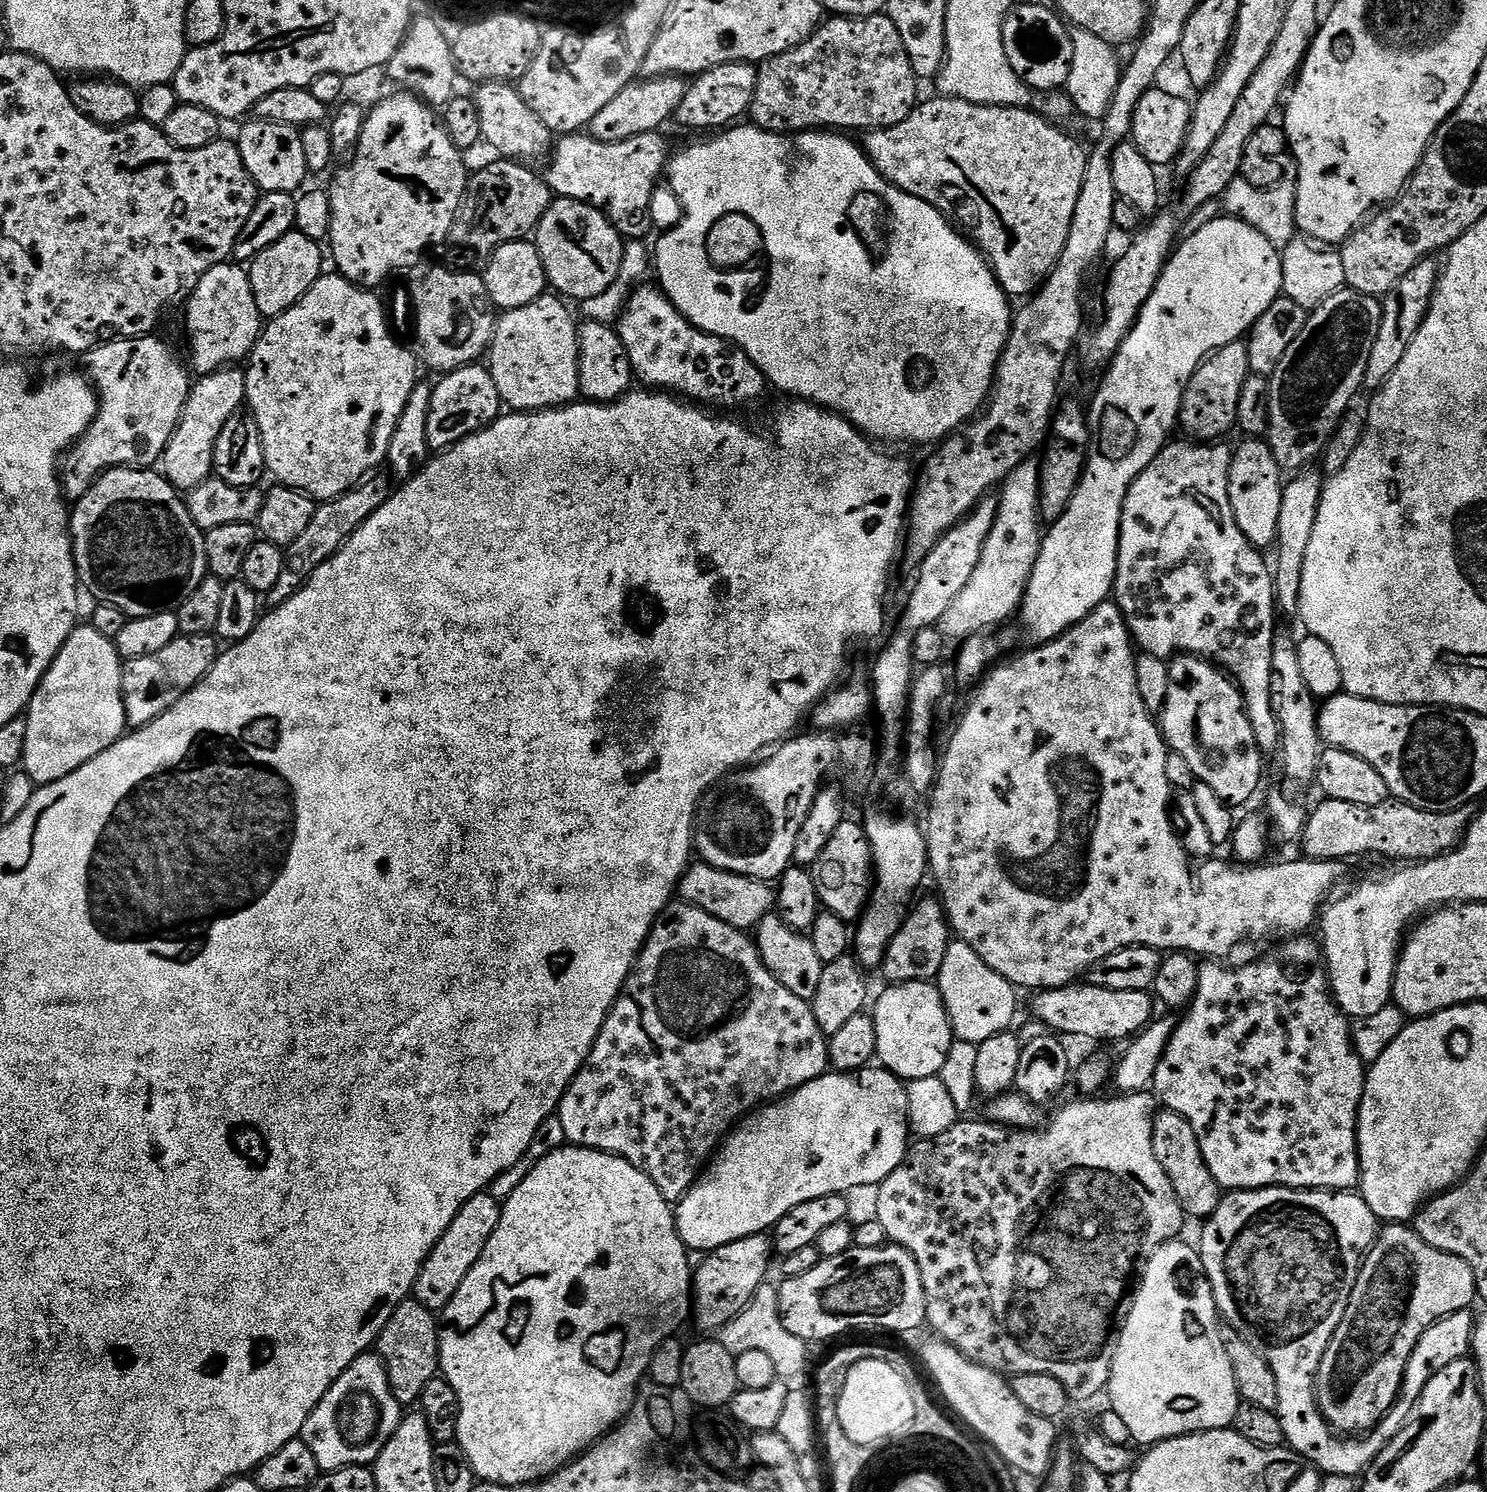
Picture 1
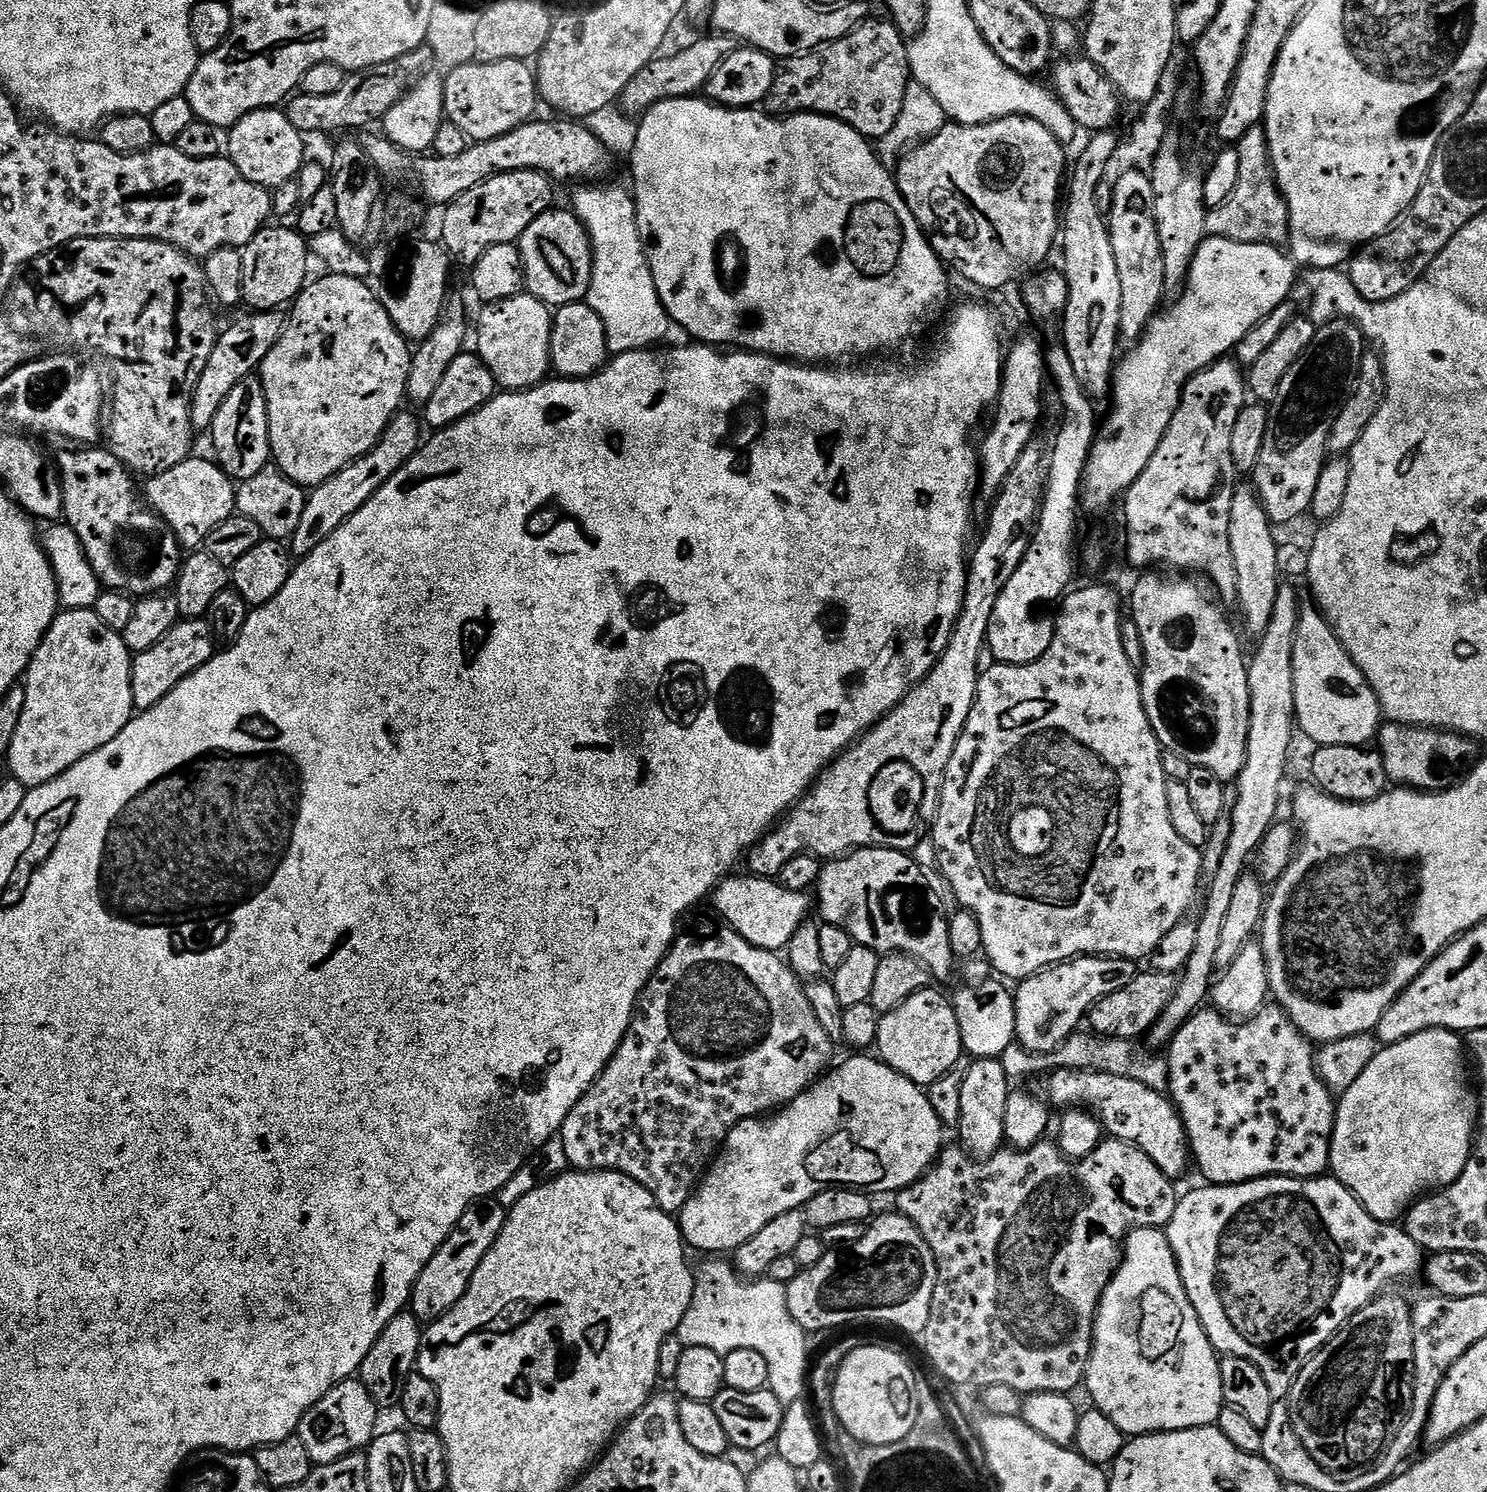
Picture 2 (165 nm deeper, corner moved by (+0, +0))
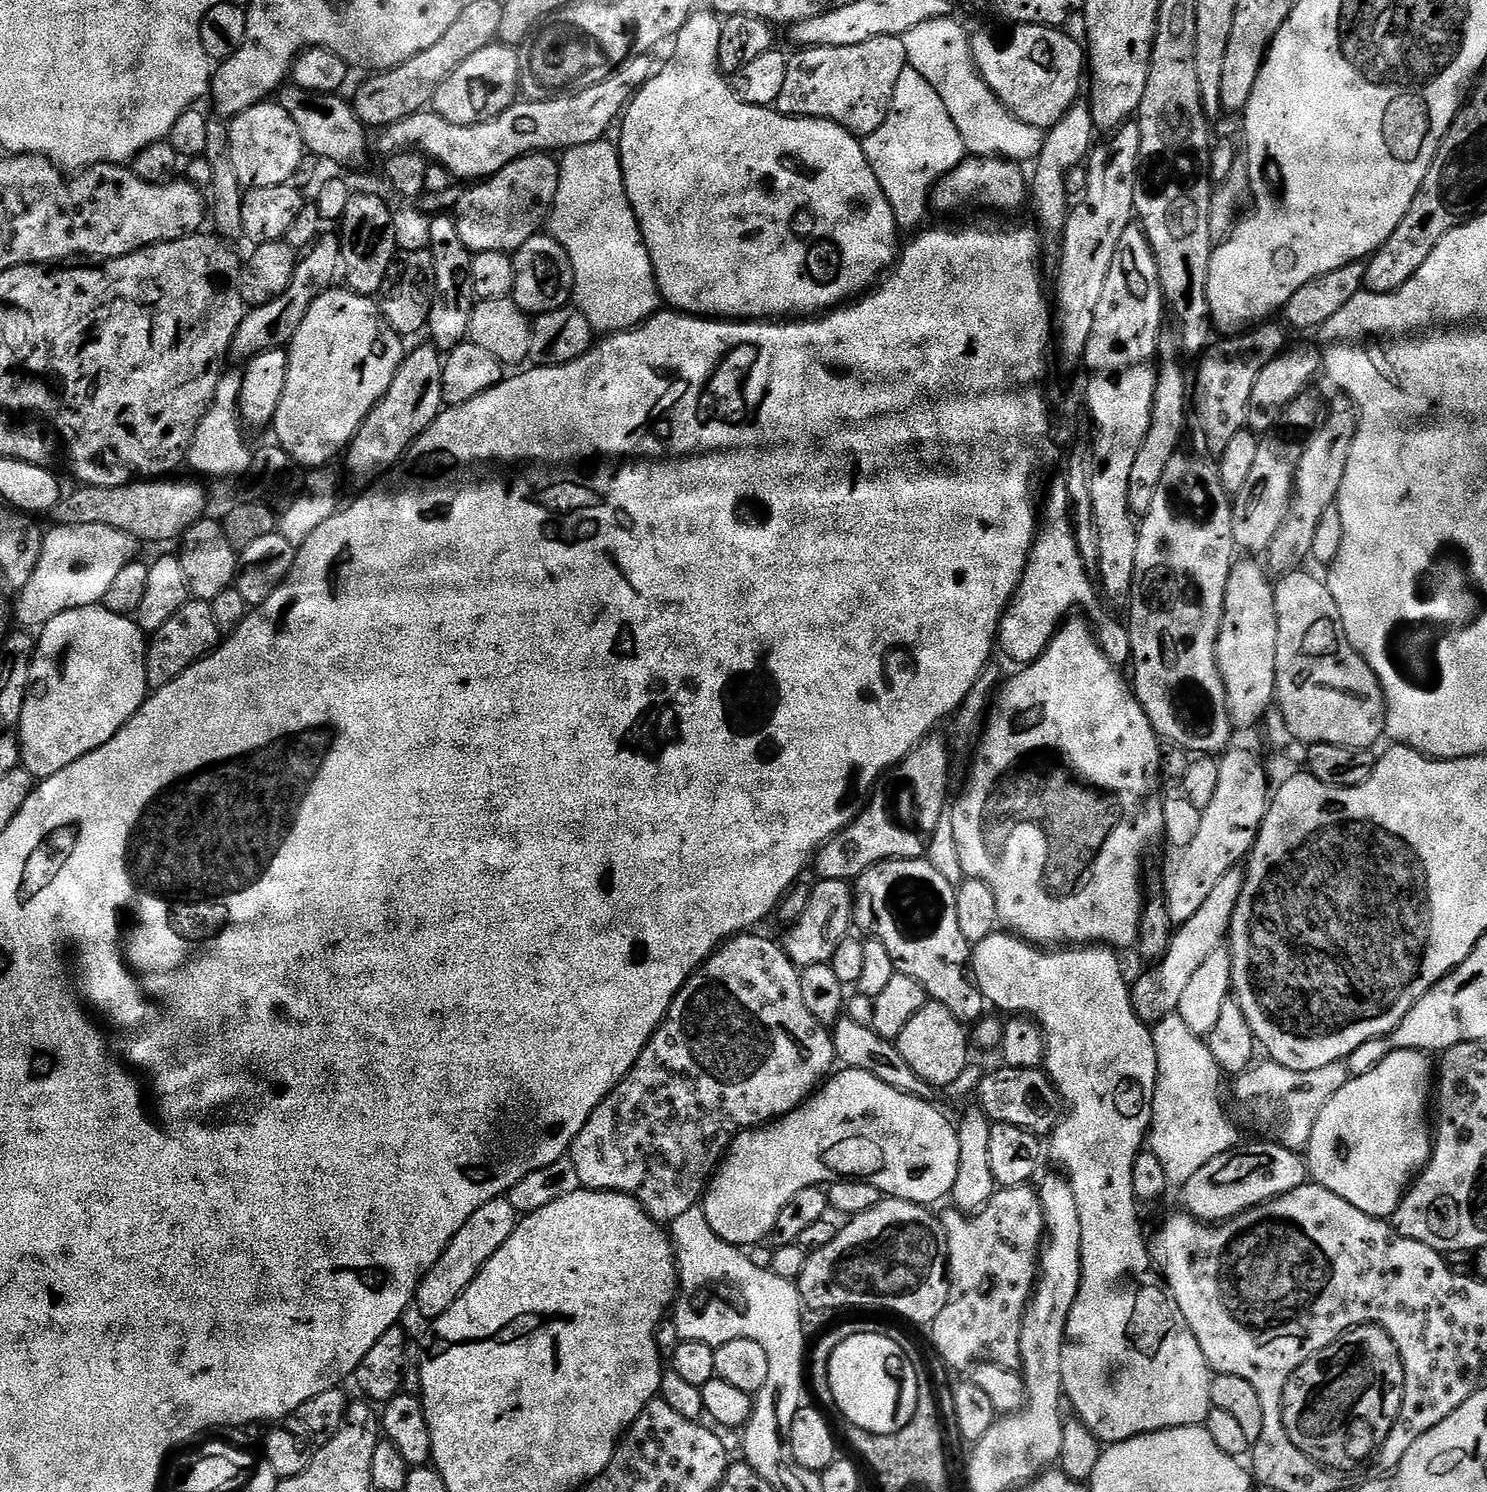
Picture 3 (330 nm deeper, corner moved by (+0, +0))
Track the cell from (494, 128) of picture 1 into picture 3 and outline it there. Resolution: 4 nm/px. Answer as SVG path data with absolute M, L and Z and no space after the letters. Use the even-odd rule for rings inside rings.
M487 42L473 48L430 92L431 111L453 120L455 124L469 124L489 111L488 103L495 92L512 88L520 80L517 49L503 42Z

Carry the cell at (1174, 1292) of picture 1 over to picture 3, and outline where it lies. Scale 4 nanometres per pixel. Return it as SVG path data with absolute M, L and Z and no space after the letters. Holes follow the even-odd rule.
M993 930L989 936L979 940L970 952L970 975L985 1001L991 1007L993 1004L994 1007L1008 1012L1004 1014L1019 1014L1021 1017L1031 1018L1038 1025L1044 1037L1042 1068L1052 1081L1052 1085L1057 1088L1063 1107L1066 1109L1066 1114L1061 1115L1046 1144L1047 1155L1048 1152L1052 1155L1053 1162L1061 1168L1057 1169L1063 1173L1068 1185L1074 1190L1074 1202L1078 1202L1078 1222L1082 1222L1082 1278L1078 1298L1070 1310L1064 1335L1062 1382L1067 1403L1072 1403L1072 1408L1076 1411L1073 1412L1075 1419L1085 1424L1095 1434L1096 1439L1105 1445L1121 1444L1124 1440L1143 1436L1145 1432L1160 1432L1164 1428L1190 1428L1203 1425L1207 1421L1208 1413L1213 1409L1210 1402L1210 1382L1214 1375L1202 1354L1202 1346L1198 1346L1198 1338L1194 1338L1186 1318L1182 1318L1182 1310L1178 1310L1178 1302L1168 1291L1163 1276L1153 1270L1150 1244L1146 1236L1144 1240L1144 1232L1140 1229L1140 1212L1136 1209L1138 1207L1136 1159L1139 1158L1150 1136L1152 1103L1158 1078L1158 1054L1154 1050L1152 1028L1138 1018L1132 1005L1129 981L1124 981L1124 972L1120 969L1120 960L1116 956L1119 955L1107 946L1060 946L1055 950L1045 950L1004 930Z

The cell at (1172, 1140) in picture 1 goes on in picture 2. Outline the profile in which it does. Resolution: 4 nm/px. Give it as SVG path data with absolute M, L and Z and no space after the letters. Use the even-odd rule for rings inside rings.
M1057 1068L1049 1071L1047 1076L1043 1095L1053 1109L1067 1110L1086 1105L1087 1111L1095 1115L1111 1139L1135 1144L1173 1182L1179 1181L1188 1164L1190 1168L1188 1135L1176 1105L1165 1093L1155 1092L1131 1076L1111 1072L1076 1072L1073 1068Z

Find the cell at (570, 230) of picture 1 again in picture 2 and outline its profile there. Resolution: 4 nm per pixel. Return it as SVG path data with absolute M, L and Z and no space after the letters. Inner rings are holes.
M553 206L534 218L518 241L527 291L553 309L581 303L592 281L592 239L575 212L564 208Z

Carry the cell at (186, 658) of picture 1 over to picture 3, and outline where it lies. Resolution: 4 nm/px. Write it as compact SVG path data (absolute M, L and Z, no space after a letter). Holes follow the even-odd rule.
M189 599L188 603L182 606L182 610L178 610L178 614L174 614L174 618L170 618L170 622L162 626L162 630L151 633L147 641L146 678L149 689L170 686L170 682L174 682L174 678L181 676L187 668L216 651L221 640L222 633L218 626L214 626L211 603Z

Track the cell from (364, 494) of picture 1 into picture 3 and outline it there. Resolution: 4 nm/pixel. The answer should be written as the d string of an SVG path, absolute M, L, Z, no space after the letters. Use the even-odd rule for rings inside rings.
M427 347L416 348L413 352L411 349L405 355L386 394L372 407L370 414L354 434L351 444L348 445L342 456L344 468L348 471L350 479L367 485L373 478L379 477L385 470L391 469L393 465L403 460L404 453L407 452L409 446L440 415L442 411L440 395L442 356L435 347Z

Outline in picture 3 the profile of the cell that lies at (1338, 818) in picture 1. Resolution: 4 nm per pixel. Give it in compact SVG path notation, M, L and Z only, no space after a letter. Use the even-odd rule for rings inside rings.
M1239 867L1231 868L1218 883L1214 890L1206 897L1206 902L1185 924L1179 925L1172 933L1172 940L1168 943L1168 949L1160 957L1158 963L1149 970L1145 976L1140 976L1131 985L1132 1005L1138 1014L1138 1018L1145 1024L1152 1026L1156 1021L1173 1015L1176 1012L1178 1002L1182 1000L1182 993L1190 983L1190 978L1225 943L1226 935L1230 930L1232 911L1236 908L1236 900L1240 896L1240 888L1244 885L1244 878Z

